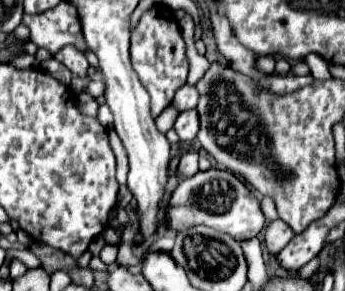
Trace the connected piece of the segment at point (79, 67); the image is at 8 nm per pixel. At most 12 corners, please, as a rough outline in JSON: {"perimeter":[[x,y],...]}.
{"perimeter":[[64,47],[56,59],[74,75],[86,77],[84,53],[76,47]]}

